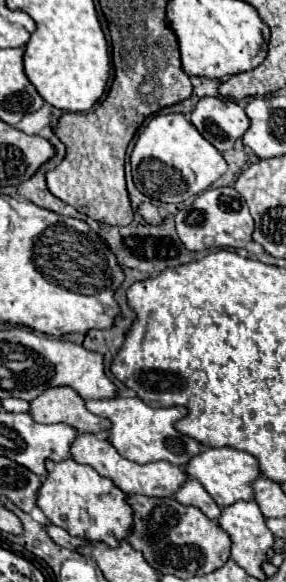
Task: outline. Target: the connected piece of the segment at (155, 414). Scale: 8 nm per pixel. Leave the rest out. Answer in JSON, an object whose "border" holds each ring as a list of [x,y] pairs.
{"border":[[[112,398],[112,400],[88,400],[86,408],[92,414],[112,420],[108,440],[124,458],[128,458],[132,462],[148,464],[154,460],[166,460],[174,466],[186,466],[196,454],[202,452],[200,442],[196,442],[190,436],[184,436],[182,432],[178,432],[174,428],[174,424],[188,414],[188,410],[184,406],[150,408],[140,398]]]}

